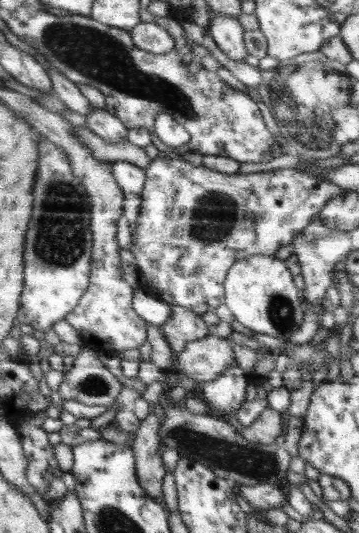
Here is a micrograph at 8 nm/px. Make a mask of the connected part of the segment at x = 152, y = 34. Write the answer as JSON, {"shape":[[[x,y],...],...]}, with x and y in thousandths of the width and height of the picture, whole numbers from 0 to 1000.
{"shape":[[[393,41],[365,56],[368,77],[398,94],[454,101],[476,96],[487,86],[482,68],[426,41]]]}

